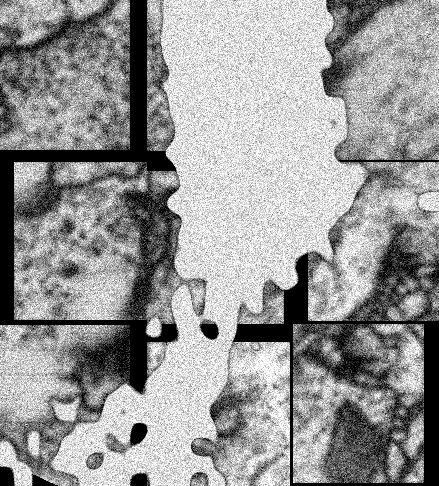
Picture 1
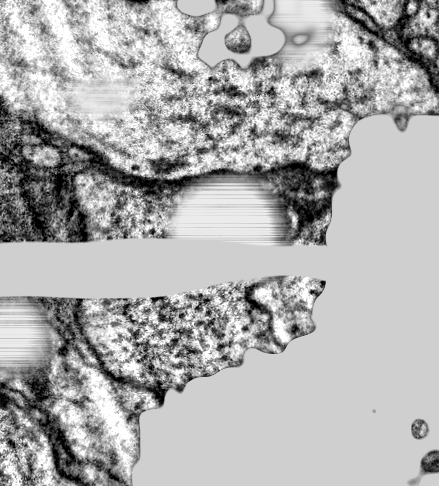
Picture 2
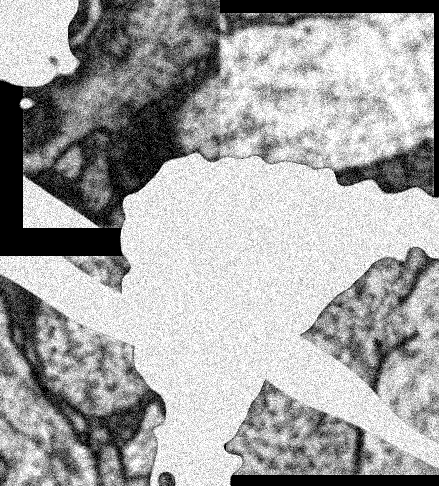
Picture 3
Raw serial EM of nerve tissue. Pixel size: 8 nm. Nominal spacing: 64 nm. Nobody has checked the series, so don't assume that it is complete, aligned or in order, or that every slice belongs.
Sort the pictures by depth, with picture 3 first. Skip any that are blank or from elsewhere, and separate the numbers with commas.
3, 1, 2

